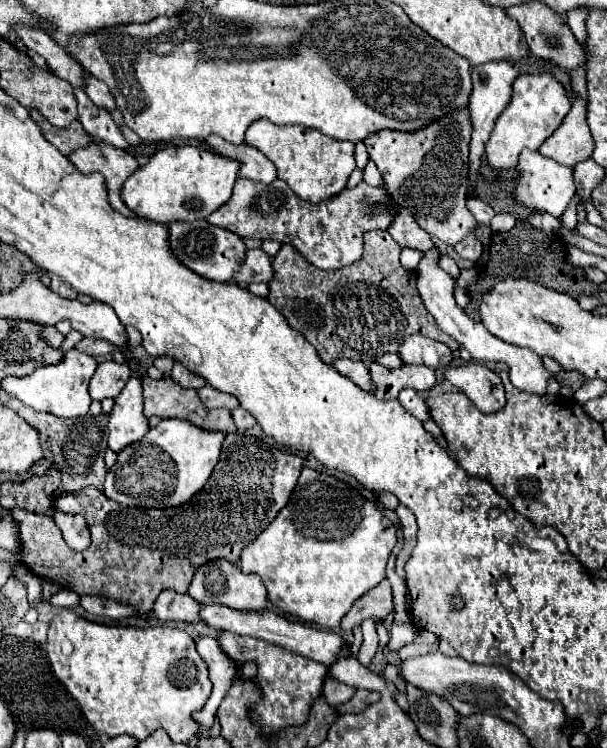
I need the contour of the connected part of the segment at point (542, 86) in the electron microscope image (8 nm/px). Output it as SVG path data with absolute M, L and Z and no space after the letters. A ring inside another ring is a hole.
M523 74L513 84L513 98L503 114L497 118L489 142L485 144L485 156L493 168L513 168L523 148L537 150L563 122L571 110L571 100L565 88L551 74Z

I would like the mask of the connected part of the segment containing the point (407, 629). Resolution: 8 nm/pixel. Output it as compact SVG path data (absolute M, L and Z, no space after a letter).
M391 622L391 628L389 628L389 644L387 644L387 648L389 648L391 652L399 650L401 646L405 646L405 644L413 642L415 632L417 632L417 630L415 630L415 626L411 626L409 622L407 622L407 624Z

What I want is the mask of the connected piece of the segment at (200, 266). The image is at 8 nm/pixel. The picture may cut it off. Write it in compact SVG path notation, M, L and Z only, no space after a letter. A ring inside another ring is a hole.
M197 220L197 222L171 222L169 226L169 248L173 256L183 262L189 270L199 274L201 278L213 280L213 282L229 282L233 274L241 268L241 262L245 258L245 244L237 234L217 228L209 224L207 220Z

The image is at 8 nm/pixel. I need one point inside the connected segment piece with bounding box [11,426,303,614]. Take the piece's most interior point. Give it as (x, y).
(135, 553)

